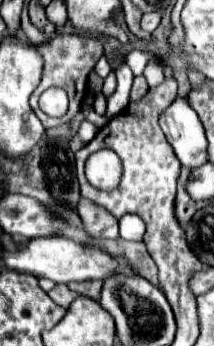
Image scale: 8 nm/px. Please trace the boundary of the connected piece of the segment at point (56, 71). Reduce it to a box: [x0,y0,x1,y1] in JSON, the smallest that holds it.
[29,34,103,130]

